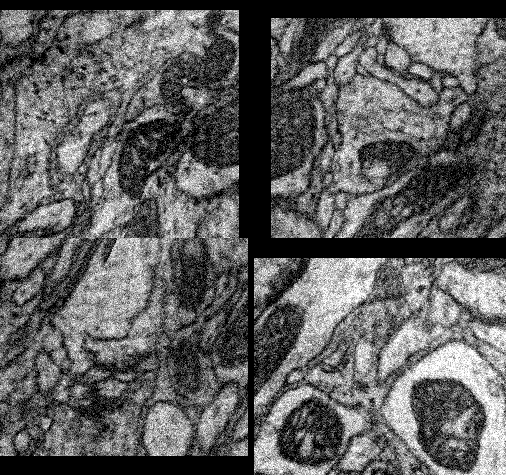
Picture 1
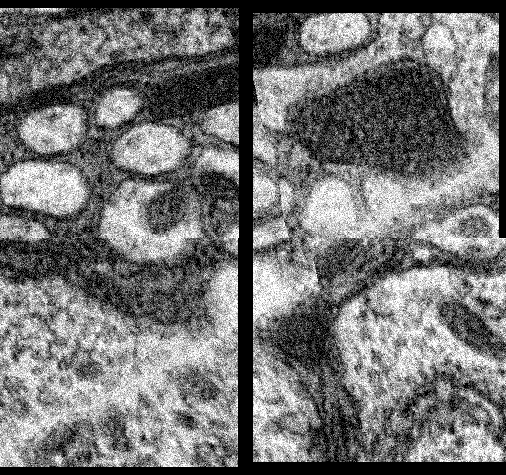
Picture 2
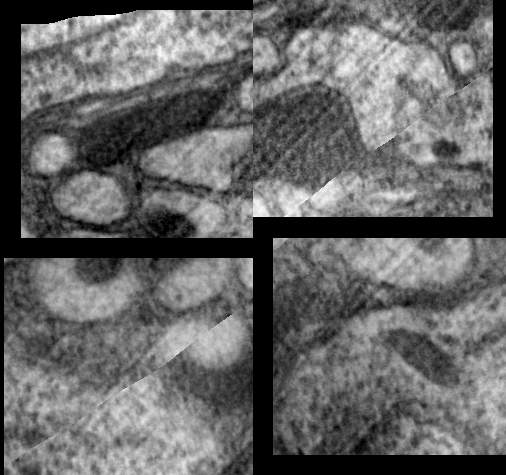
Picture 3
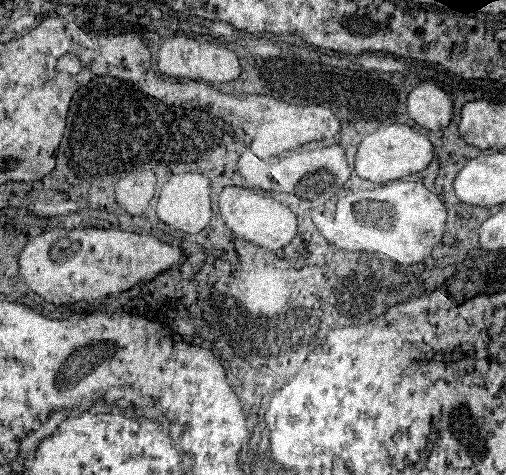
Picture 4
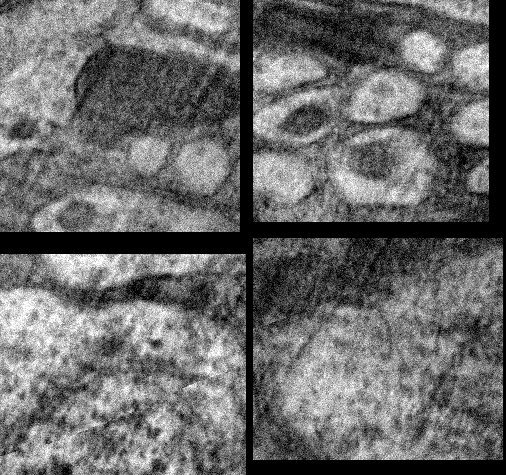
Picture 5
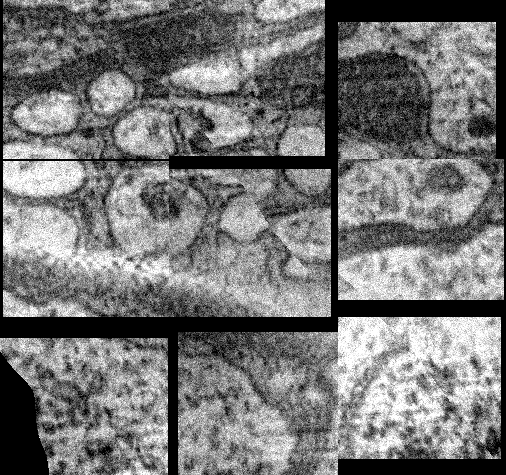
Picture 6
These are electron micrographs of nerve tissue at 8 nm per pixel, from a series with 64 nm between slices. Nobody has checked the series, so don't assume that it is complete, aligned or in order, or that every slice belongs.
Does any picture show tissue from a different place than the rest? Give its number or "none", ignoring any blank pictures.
1

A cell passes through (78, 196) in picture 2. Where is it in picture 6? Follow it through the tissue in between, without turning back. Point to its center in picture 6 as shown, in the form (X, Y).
(35, 171)

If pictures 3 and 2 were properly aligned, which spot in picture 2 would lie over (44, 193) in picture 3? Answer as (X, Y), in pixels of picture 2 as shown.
(99, 144)

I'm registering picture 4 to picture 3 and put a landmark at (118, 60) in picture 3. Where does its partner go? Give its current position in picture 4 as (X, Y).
(348, 19)

